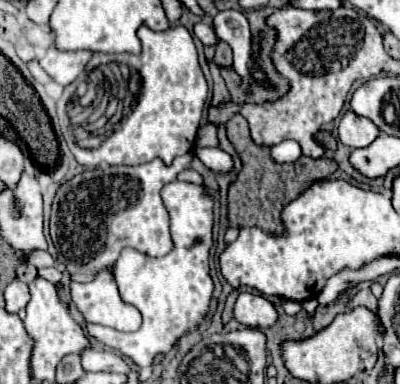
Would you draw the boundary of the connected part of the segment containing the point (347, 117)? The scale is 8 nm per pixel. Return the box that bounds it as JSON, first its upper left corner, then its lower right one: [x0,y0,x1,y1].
[338,110,380,148]

